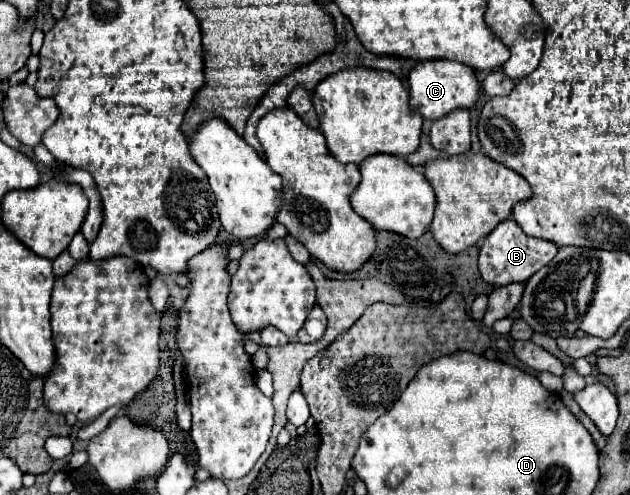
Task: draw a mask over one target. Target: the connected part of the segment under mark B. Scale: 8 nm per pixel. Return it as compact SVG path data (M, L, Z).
M502 220L486 238L480 248L480 274L486 282L494 286L506 286L510 282L524 282L534 272L544 268L558 252L558 246L542 240L542 238L530 238L526 236L520 226L514 220Z

